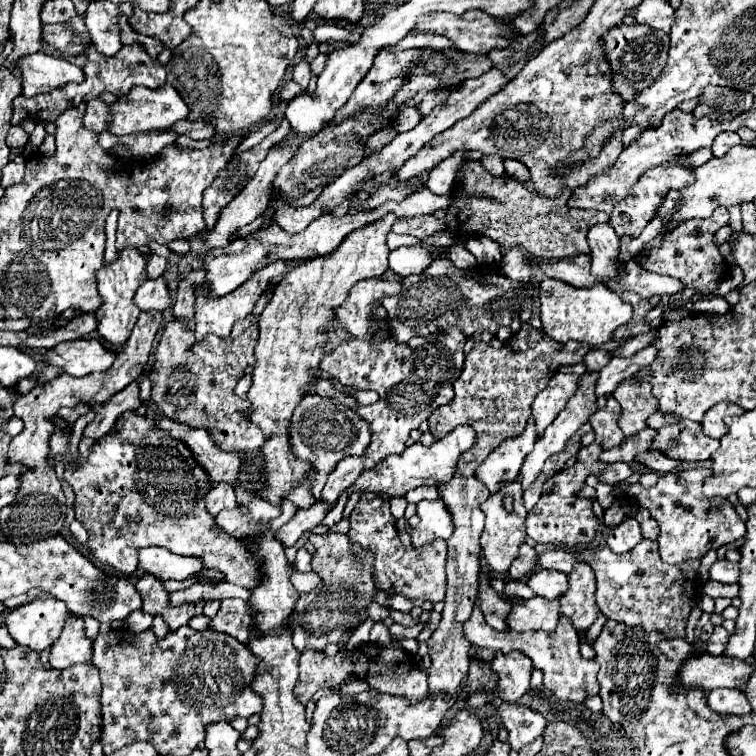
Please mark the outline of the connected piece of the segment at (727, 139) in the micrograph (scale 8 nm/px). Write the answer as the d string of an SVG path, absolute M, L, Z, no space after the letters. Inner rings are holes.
M722 131L722 133L714 139L714 143L712 143L712 153L714 153L716 157L722 157L722 155L726 155L726 151L728 151L730 147L734 147L736 143L740 143L738 133Z

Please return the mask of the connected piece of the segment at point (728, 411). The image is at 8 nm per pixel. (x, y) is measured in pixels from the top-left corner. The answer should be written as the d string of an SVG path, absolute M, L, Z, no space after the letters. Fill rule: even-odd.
M720 403L714 405L702 419L702 427L704 427L704 435L720 439L728 431L727 425L724 423L724 417L728 415L742 415L744 409L740 409L740 405L732 405L732 403Z

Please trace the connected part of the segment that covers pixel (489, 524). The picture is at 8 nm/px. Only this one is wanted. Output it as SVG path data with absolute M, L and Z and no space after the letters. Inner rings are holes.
M517 479L505 486L500 493L490 495L490 497L480 505L480 509L482 509L484 515L486 515L486 525L484 525L484 531L482 531L482 537L480 537L480 545L482 545L482 553L484 553L486 563L488 563L488 567L490 567L494 573L506 573L506 571L510 569L512 561L518 557L518 547L520 547L520 545L524 543L524 539L526 539L524 521L526 521L528 511L526 511L524 501L522 501L522 492L521 483ZM510 494L514 499L514 513L506 513L506 509L502 507L502 497Z

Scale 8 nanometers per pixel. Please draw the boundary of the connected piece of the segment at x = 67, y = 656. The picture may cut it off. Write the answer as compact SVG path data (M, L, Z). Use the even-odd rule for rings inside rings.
M72 617L64 625L58 641L52 645L50 665L54 669L68 669L78 663L92 663L92 641L84 633L82 619Z

